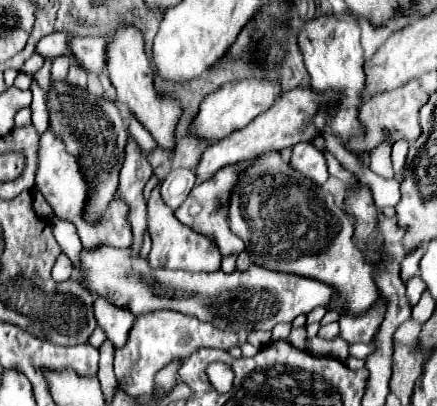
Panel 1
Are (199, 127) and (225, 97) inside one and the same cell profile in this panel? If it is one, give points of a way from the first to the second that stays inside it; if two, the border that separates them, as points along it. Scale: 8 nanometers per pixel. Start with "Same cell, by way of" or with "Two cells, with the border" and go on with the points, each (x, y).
Same cell, by way of (215, 114)

